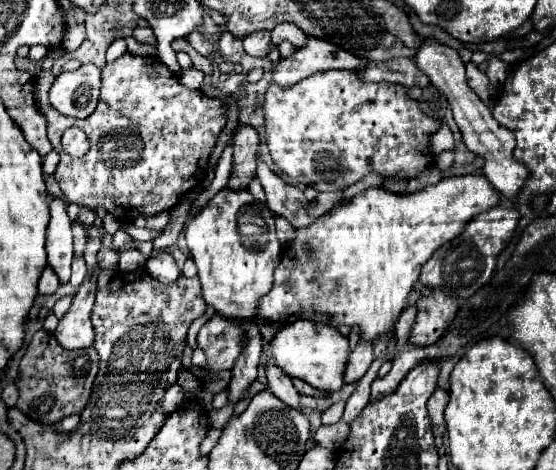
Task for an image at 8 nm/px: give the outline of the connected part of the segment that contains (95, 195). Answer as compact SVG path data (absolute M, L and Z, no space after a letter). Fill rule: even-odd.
M130 52L122 54L114 62L108 62L102 68L102 88L100 88L100 104L96 112L84 120L68 118L58 114L48 102L48 90L54 82L54 74L42 70L36 76L36 104L40 112L46 116L48 138L54 150L60 154L60 162L56 166L56 182L64 192L64 200L70 204L78 204L88 210L106 208L112 216L116 216L122 224L132 224L140 214L158 214L176 206L182 196L194 190L206 176L208 156L218 140L226 124L226 114L222 112L222 100L208 98L200 90L190 90L180 84L180 78L156 56L134 56ZM78 126L88 134L90 150L82 158L72 158L62 150L60 136L66 128Z

